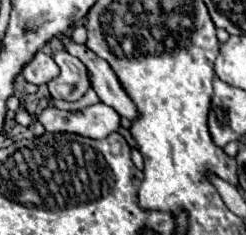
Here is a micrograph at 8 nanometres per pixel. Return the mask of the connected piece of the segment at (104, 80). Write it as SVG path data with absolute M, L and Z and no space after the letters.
M61 34L59 40L65 46L65 50L71 56L77 56L87 66L87 70L93 74L93 88L95 88L97 96L107 106L115 108L123 118L127 118L129 122L135 122L139 118L139 110L137 110L135 102L129 98L129 94L125 92L125 88L121 86L113 68L103 58L99 58L93 50L89 50L85 44L77 44L65 34Z

